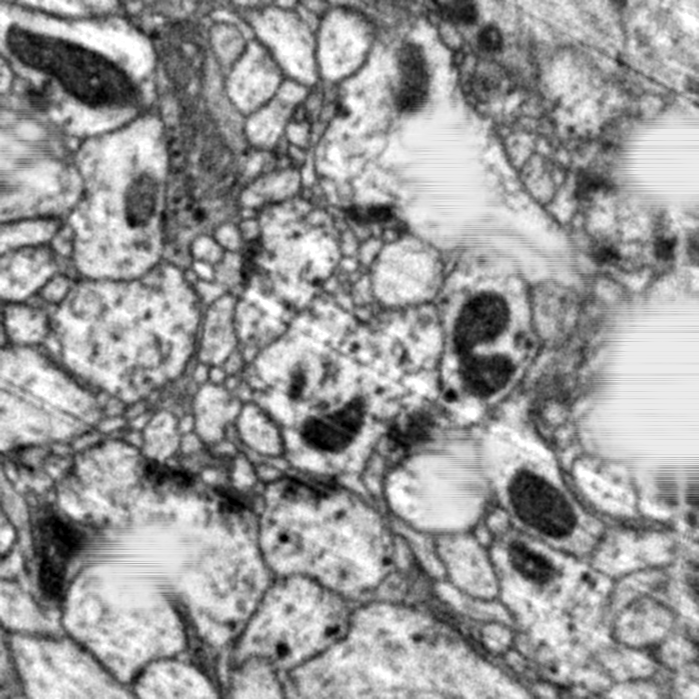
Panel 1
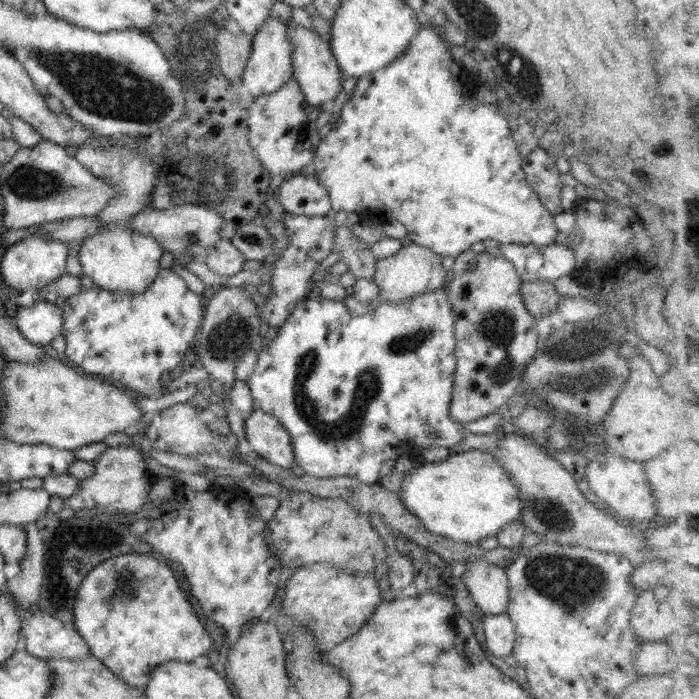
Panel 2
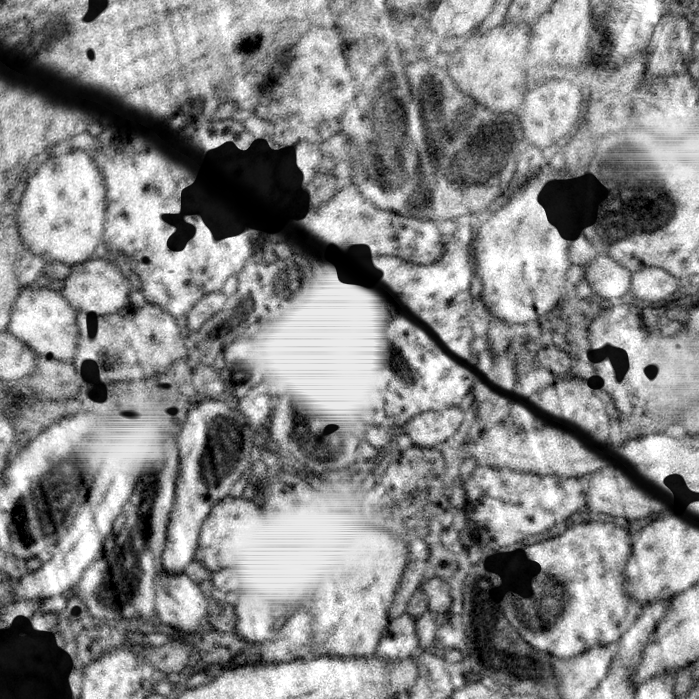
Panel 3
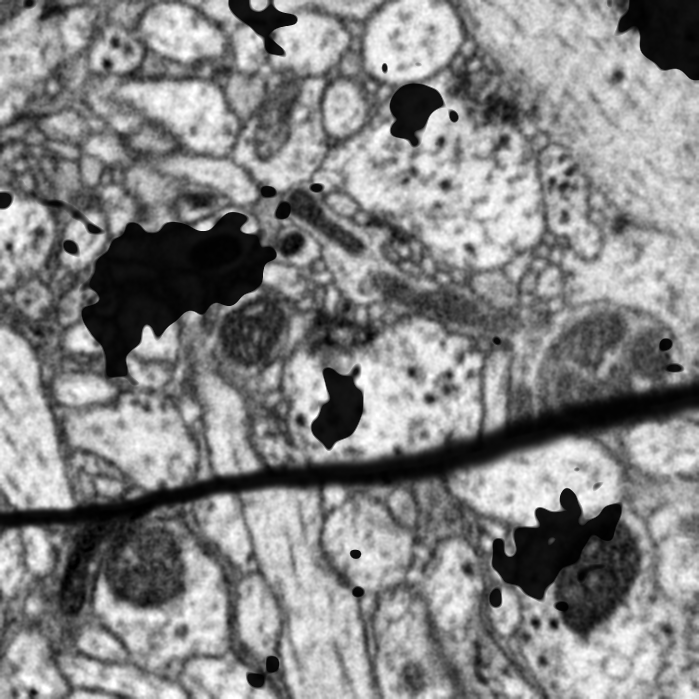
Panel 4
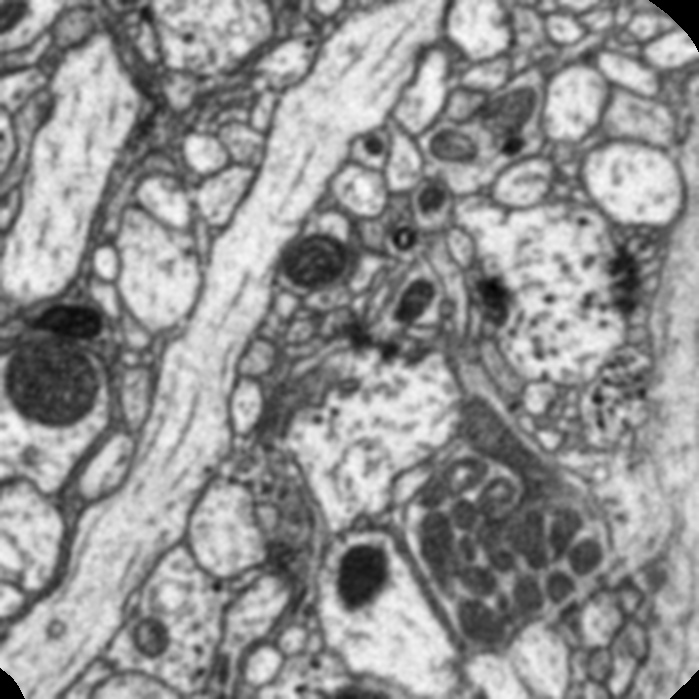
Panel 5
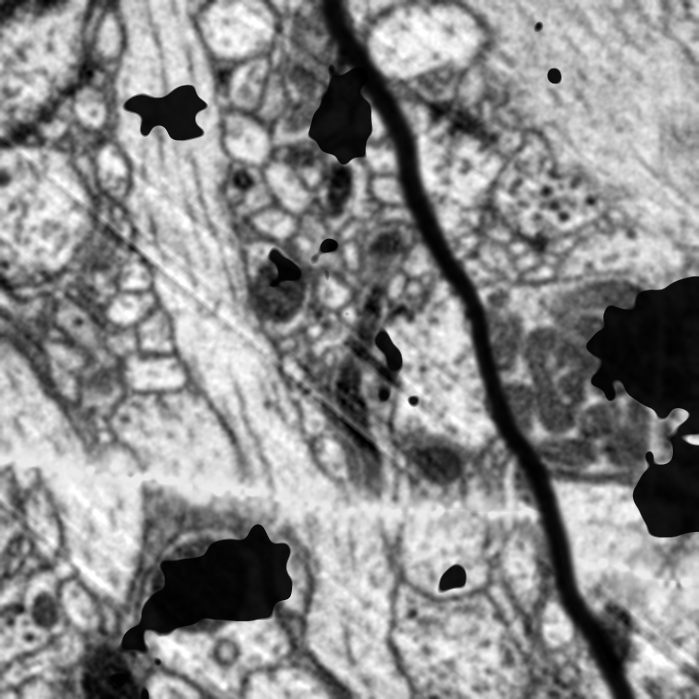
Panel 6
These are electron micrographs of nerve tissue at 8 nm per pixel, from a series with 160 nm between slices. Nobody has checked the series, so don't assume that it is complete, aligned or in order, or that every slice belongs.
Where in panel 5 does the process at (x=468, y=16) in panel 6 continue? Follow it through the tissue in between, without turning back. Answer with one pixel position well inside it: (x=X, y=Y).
(x=632, y=185)

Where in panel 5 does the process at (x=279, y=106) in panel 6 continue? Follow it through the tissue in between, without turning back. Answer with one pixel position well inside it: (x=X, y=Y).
(x=460, y=106)

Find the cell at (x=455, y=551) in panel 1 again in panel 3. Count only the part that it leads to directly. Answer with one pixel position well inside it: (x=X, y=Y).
(x=606, y=278)

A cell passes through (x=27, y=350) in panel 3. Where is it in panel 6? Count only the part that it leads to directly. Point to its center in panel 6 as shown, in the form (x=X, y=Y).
(x=246, y=82)

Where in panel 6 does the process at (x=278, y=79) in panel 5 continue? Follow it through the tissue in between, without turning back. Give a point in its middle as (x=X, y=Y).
(x=112, y=168)

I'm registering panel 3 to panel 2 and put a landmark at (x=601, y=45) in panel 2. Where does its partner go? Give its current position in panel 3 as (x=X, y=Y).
(x=93, y=70)

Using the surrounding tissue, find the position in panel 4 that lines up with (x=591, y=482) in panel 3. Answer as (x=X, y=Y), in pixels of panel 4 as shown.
(x=257, y=596)

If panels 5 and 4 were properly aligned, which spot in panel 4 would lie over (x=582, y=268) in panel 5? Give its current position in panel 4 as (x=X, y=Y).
(x=455, y=137)

